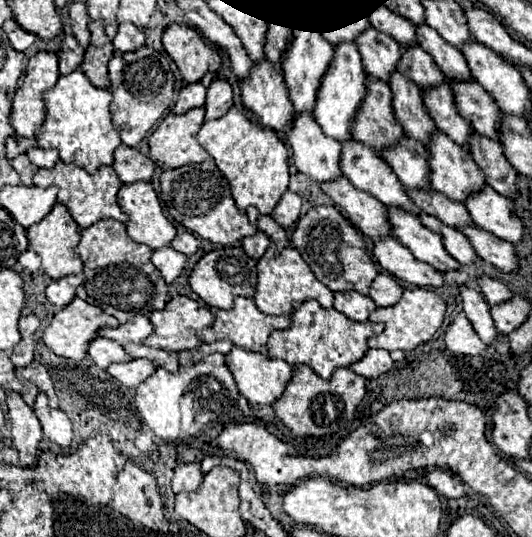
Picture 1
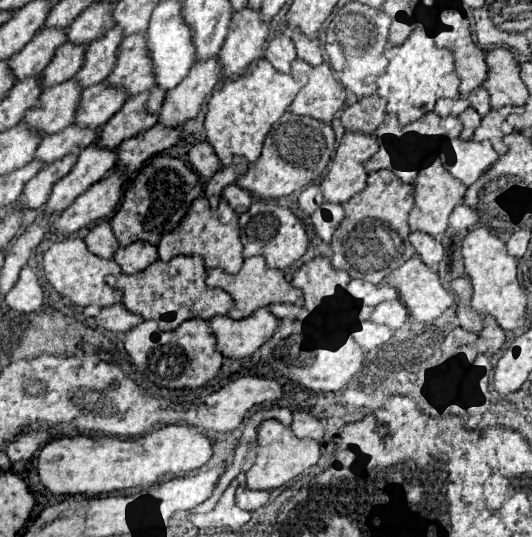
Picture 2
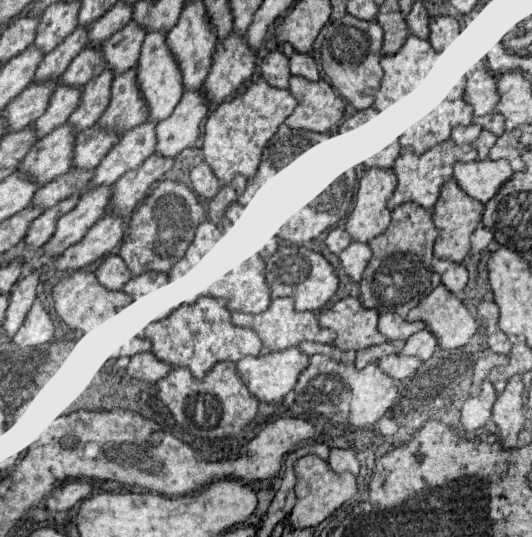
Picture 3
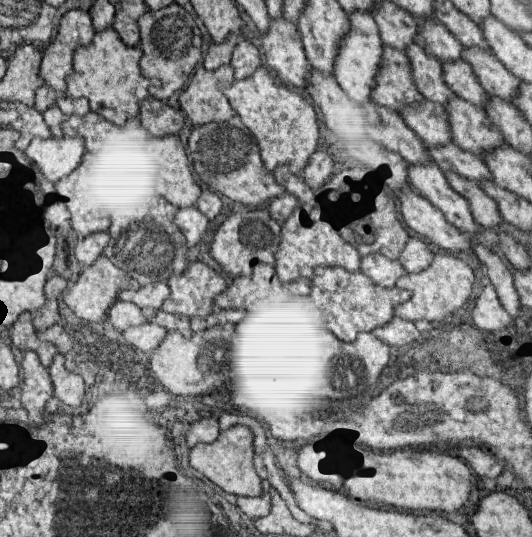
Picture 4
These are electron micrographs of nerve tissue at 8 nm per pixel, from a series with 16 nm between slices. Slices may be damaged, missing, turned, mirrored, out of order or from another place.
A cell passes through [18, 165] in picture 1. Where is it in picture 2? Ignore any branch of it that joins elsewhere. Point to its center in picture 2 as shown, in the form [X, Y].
[469, 119]

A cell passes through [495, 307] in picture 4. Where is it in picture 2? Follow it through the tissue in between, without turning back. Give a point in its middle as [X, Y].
[26, 297]

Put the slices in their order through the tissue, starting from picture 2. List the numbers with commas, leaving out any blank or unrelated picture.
2, 4, 3, 1

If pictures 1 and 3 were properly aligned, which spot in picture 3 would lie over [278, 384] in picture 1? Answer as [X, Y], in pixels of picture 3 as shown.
[250, 382]

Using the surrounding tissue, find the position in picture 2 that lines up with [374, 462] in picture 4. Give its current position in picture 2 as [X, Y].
[133, 449]

